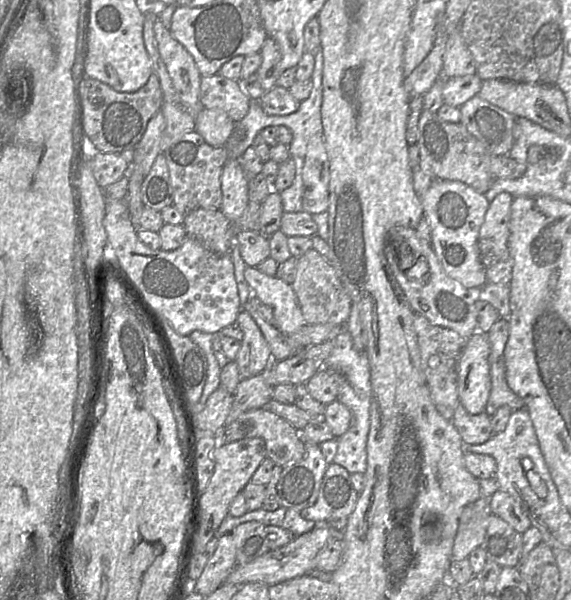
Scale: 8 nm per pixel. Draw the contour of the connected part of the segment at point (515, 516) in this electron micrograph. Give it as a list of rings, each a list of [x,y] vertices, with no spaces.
[[[498,490],[489,498],[492,514],[506,521],[514,530],[523,534],[531,527],[531,521],[520,503],[509,493]]]

